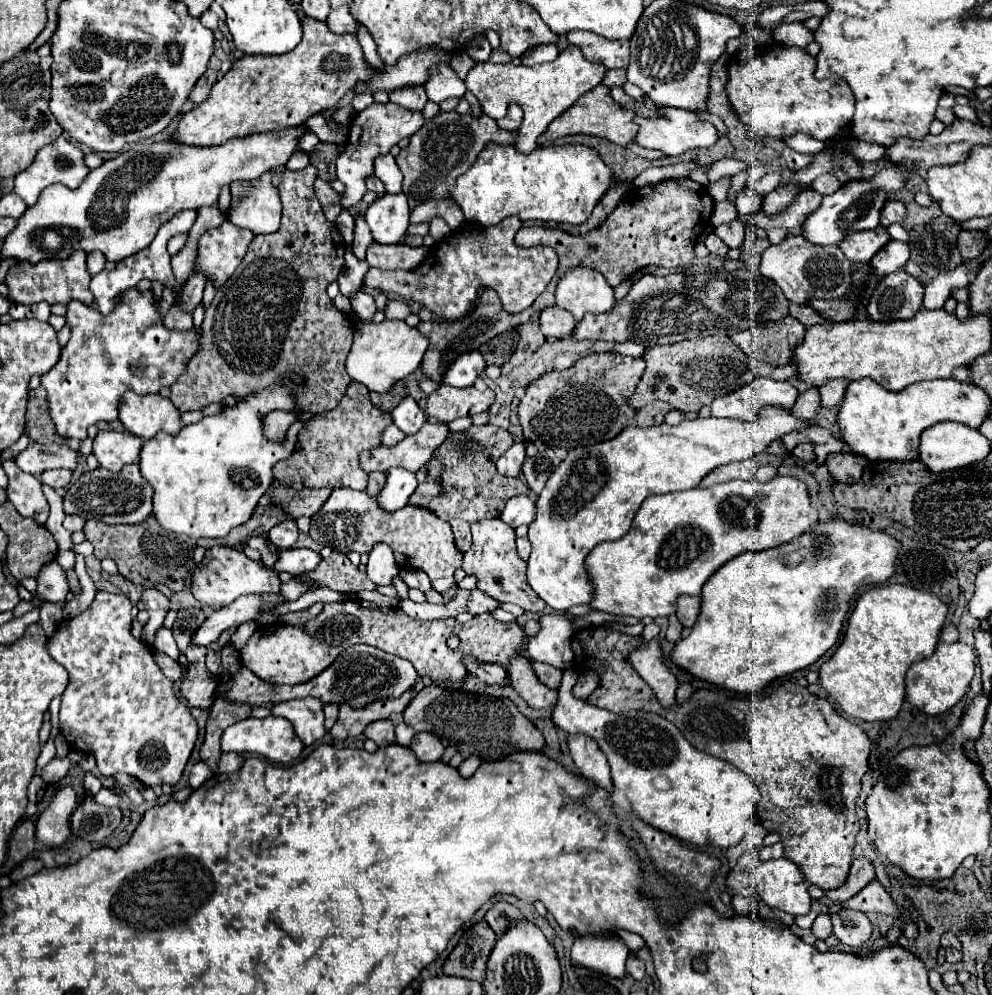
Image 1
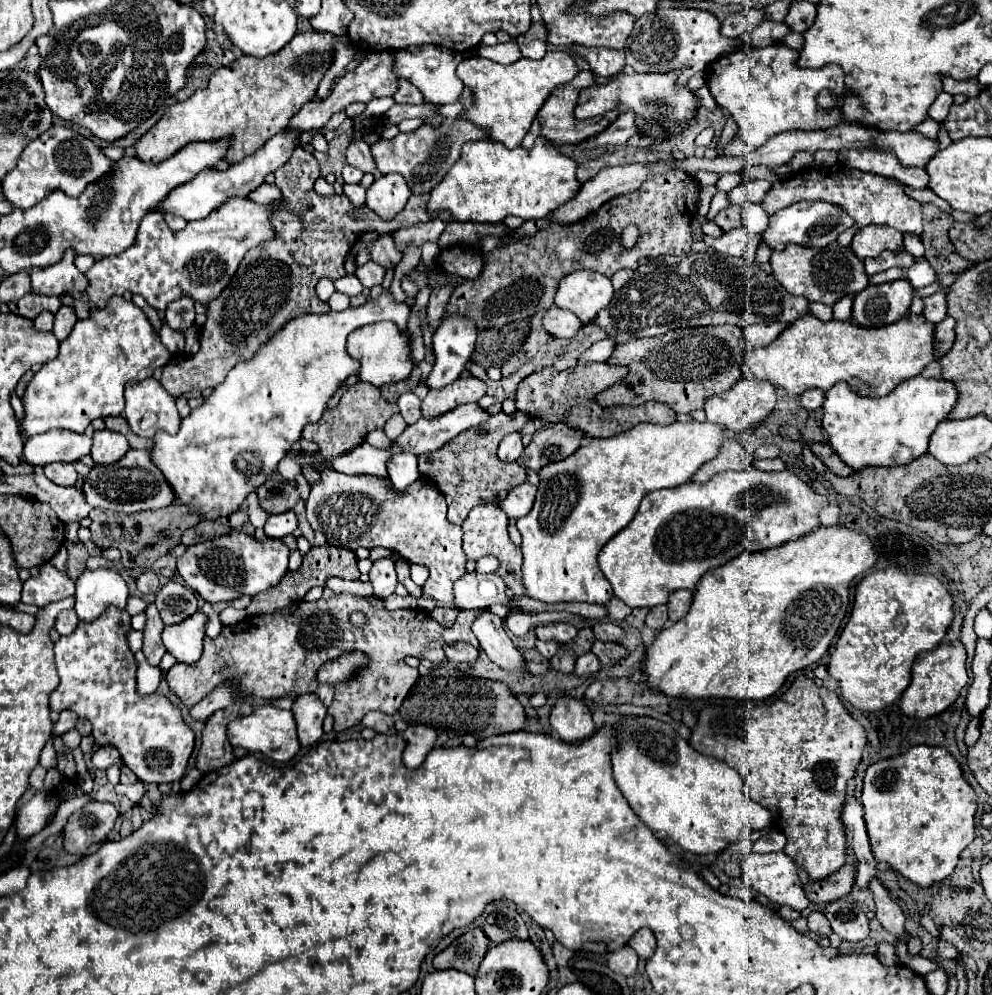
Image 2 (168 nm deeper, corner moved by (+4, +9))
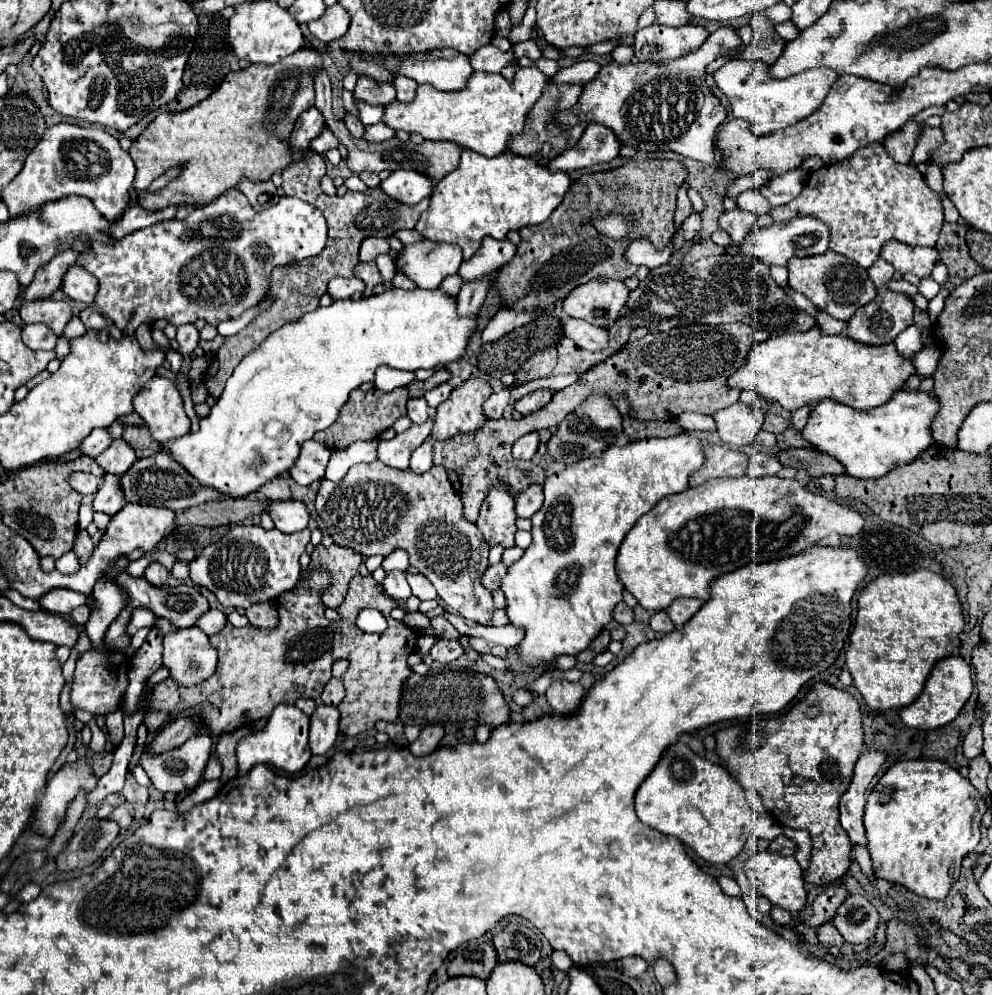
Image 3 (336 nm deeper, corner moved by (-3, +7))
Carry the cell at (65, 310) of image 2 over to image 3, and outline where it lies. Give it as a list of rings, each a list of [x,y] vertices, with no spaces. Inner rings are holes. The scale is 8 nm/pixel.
[[[72,317],[70,319],[70,323],[66,325],[66,331],[64,331],[64,337],[68,337],[68,339],[74,339],[74,337],[78,337],[78,335],[84,335],[88,329],[86,329],[86,325],[80,321],[80,317]]]

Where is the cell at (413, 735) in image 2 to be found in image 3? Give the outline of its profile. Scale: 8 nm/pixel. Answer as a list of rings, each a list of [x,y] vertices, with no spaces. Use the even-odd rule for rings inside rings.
[[[428,725],[420,731],[420,737],[410,745],[410,751],[418,757],[428,755],[438,747],[442,735],[444,735],[444,729],[440,725]]]

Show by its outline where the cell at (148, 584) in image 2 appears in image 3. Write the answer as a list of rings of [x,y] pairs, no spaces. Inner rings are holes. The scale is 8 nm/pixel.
[[[150,563],[148,569],[146,569],[146,573],[144,573],[144,577],[152,585],[158,585],[158,587],[162,587],[168,581],[168,575],[170,575],[170,571],[162,563]]]

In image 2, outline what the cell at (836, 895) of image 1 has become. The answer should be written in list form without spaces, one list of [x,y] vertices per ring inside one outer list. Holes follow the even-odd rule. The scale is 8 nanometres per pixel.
[[[843,865],[837,873],[821,879],[821,881],[811,881],[805,885],[805,895],[813,903],[829,903],[835,899],[841,899],[851,893],[851,887],[855,883],[855,867],[853,865]]]

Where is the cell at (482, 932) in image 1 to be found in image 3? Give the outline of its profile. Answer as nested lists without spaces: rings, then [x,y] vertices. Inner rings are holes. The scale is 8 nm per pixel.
[[[476,941],[456,951],[454,959],[448,965],[448,975],[450,977],[472,975],[478,979],[488,979],[496,965],[498,965],[498,957],[492,945]]]

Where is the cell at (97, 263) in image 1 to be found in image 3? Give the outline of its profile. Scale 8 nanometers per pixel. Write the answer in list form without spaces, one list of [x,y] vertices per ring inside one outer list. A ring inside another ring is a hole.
[[[68,249],[58,253],[52,261],[48,261],[46,265],[42,265],[36,275],[34,281],[26,287],[24,291],[24,299],[26,301],[36,301],[36,299],[50,299],[62,285],[62,277],[66,273],[68,267],[72,267],[76,263],[78,253]]]

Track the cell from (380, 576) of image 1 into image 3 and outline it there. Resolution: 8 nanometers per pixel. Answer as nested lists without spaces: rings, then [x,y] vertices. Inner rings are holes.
[[[390,571],[390,573],[386,575],[386,579],[384,579],[382,585],[384,585],[386,593],[388,593],[392,599],[406,601],[406,599],[412,595],[410,585],[408,585],[408,581],[406,581],[406,573],[402,573],[402,571]]]

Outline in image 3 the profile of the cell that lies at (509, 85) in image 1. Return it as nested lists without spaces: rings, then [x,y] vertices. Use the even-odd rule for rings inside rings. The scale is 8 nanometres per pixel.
[[[520,67],[512,81],[498,73],[474,73],[462,91],[442,93],[432,85],[418,85],[412,103],[390,101],[384,107],[382,123],[394,131],[418,133],[432,141],[452,141],[464,149],[478,151],[480,155],[494,157],[506,151],[506,141],[514,133],[522,133],[526,113],[542,95],[548,77],[536,67]]]

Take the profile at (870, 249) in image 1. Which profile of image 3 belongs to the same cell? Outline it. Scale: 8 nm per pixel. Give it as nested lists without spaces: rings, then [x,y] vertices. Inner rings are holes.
[[[888,241],[882,247],[880,253],[882,259],[894,265],[894,269],[904,275],[904,273],[914,273],[916,277],[930,277],[934,265],[940,261],[938,251],[930,247],[908,247],[902,245],[900,241]]]

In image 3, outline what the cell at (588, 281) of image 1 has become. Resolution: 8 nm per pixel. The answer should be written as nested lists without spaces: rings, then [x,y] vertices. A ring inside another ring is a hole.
[[[592,279],[574,289],[564,299],[562,309],[568,317],[584,319],[596,327],[610,327],[620,317],[628,293],[622,281]]]

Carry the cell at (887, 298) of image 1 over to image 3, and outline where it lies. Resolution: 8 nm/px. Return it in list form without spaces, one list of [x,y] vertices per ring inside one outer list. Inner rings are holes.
[[[880,289],[874,301],[848,321],[848,337],[862,345],[886,345],[912,325],[914,303],[904,293]]]

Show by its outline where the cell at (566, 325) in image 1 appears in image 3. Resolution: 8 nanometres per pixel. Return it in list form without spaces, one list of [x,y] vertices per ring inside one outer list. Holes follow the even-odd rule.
[[[564,319],[564,335],[588,351],[600,351],[608,345],[608,329],[594,327],[582,319]]]

